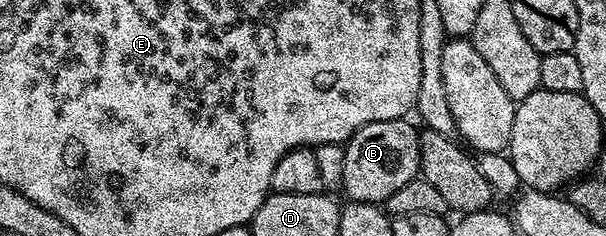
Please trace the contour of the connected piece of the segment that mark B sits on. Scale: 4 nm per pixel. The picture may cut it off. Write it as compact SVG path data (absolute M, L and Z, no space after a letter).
M396 118L395 120L383 120L372 122L363 128L356 130L349 141L344 143L345 159L343 160L343 180L340 189L345 192L345 198L350 202L372 202L384 204L396 192L403 188L411 179L418 177L421 169L419 160L419 130L413 127L409 120Z

